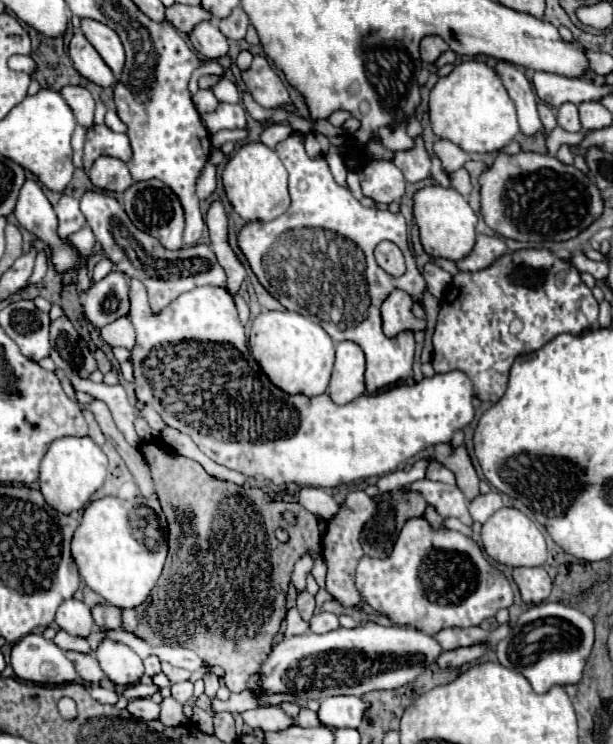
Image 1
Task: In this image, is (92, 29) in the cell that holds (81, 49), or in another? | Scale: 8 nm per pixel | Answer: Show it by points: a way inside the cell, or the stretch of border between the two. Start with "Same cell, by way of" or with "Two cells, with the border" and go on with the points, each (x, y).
Two cells, with the border (80, 29), (85, 34), (85, 37), (92, 42), (97, 53), (100, 53), (101, 59), (105, 61), (109, 69), (112, 69), (116, 80)

